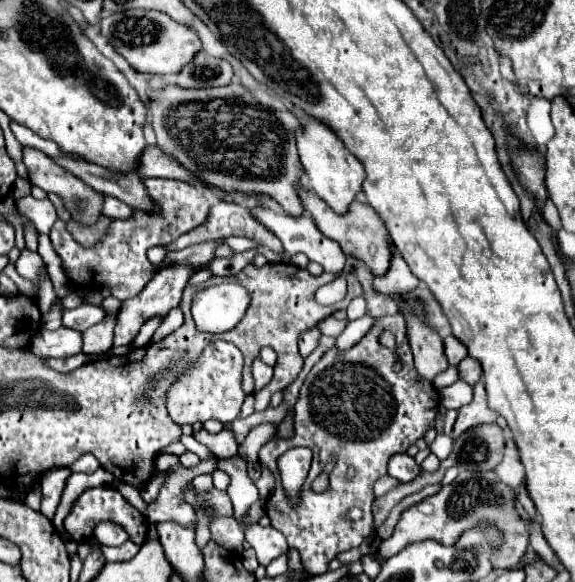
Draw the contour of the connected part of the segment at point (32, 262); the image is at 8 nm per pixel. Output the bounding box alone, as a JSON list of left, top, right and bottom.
[17,250,43,284]

